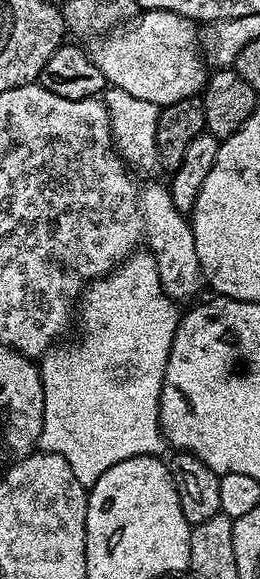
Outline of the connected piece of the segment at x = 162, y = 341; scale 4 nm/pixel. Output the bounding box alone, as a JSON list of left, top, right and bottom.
[39,250,182,485]

